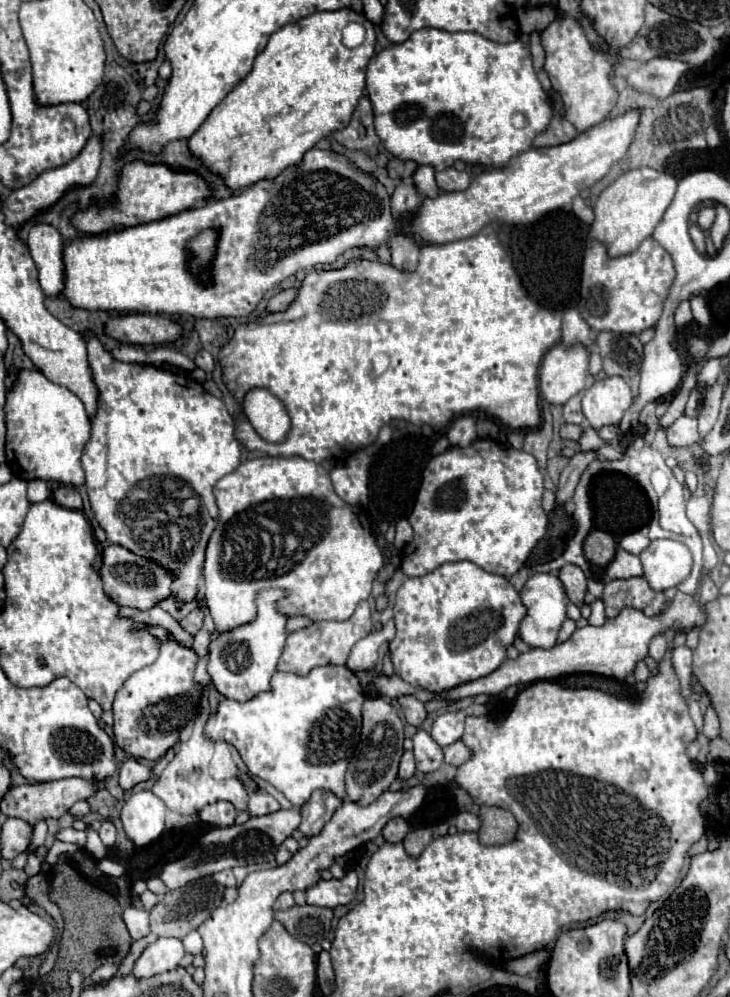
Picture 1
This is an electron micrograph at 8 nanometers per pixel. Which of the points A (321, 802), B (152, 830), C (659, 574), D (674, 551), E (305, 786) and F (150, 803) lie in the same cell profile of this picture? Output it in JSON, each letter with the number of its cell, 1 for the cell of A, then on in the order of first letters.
{"A":1,"B":2,"C":3,"D":3,"E":4,"F":2}

